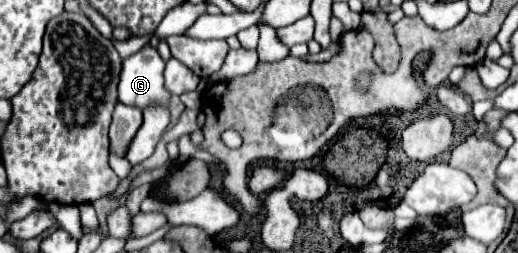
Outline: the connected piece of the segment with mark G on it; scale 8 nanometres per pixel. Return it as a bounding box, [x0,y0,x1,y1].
[118,44,170,110]

